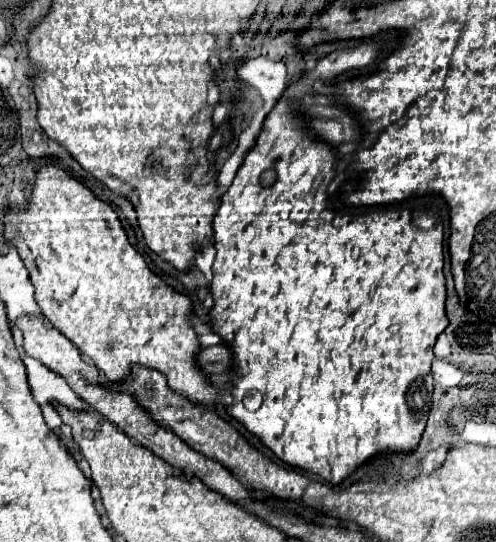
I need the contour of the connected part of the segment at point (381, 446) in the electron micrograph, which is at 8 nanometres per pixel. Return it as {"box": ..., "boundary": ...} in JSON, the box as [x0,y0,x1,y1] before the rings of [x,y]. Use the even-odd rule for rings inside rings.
{"box":[210,42,448,486],"boundary":[[[364,42],[362,46],[356,46],[354,50],[344,50],[344,52],[332,52],[330,56],[322,58],[314,70],[310,70],[304,78],[300,78],[296,84],[292,84],[286,90],[286,96],[278,100],[276,108],[266,116],[264,126],[256,138],[254,148],[246,154],[234,182],[230,184],[228,192],[222,196],[222,204],[214,216],[214,246],[218,250],[216,260],[212,264],[212,282],[210,282],[210,292],[214,298],[214,308],[210,310],[210,322],[214,334],[222,338],[222,342],[232,350],[232,372],[236,372],[236,378],[232,382],[232,398],[234,402],[226,406],[226,412],[238,420],[250,434],[254,434],[266,448],[270,448],[284,464],[314,472],[322,476],[326,482],[340,486],[358,466],[370,462],[372,458],[392,452],[412,452],[426,428],[428,412],[432,406],[432,378],[424,378],[430,374],[430,364],[434,360],[432,348],[438,338],[438,334],[448,326],[448,318],[444,312],[444,302],[446,302],[446,278],[442,272],[444,266],[444,252],[442,252],[442,224],[438,218],[430,218],[430,209],[415,211],[414,220],[411,221],[411,211],[396,212],[396,210],[382,210],[382,212],[368,212],[362,216],[354,216],[348,220],[348,216],[334,212],[330,208],[330,198],[326,194],[328,184],[334,178],[334,152],[330,144],[324,144],[316,140],[308,130],[304,128],[304,120],[294,114],[294,108],[300,106],[298,102],[290,102],[290,98],[300,100],[302,94],[312,92],[312,84],[316,80],[328,82],[334,76],[338,76],[344,70],[350,68],[360,68],[376,62],[380,58],[378,44],[374,42]],[[272,170],[276,174],[274,184],[264,186],[262,184],[262,174]]]}

